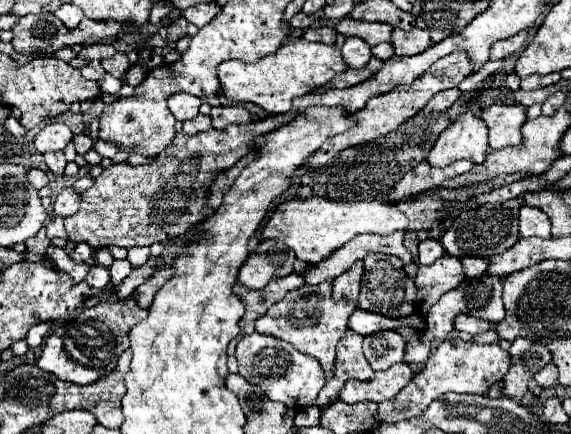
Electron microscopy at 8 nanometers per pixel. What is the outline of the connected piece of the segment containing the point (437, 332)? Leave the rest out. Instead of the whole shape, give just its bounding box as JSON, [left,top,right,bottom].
[427,274,505,340]

